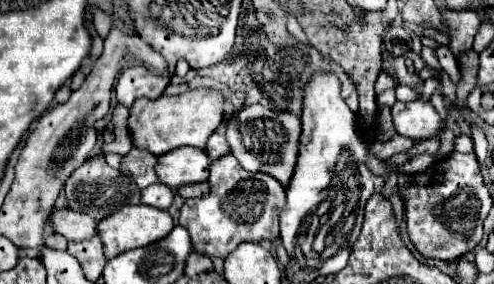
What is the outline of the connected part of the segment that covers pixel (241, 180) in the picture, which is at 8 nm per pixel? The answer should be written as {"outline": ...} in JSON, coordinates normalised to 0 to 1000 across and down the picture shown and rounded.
{"outline":[[[457,542],[457,556],[441,556],[425,577],[421,648],[425,648],[425,683],[417,697],[385,697],[372,711],[364,739],[364,789],[381,810],[393,880],[417,901],[457,908],[490,852],[526,852],[526,845],[555,852],[567,831],[563,746],[579,718],[579,662],[567,641],[559,641],[559,627],[530,606],[514,606],[514,613],[498,606],[470,542]]]}

